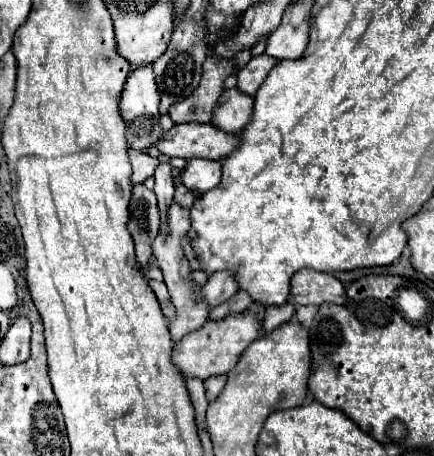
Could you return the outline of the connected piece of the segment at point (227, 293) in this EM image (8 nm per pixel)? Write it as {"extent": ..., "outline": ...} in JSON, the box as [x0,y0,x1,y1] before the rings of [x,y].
{"extent":[202,271,238,307],"outline":[[[216,271],[202,287],[202,295],[212,307],[220,305],[222,301],[228,301],[236,291],[238,291],[238,283],[232,271]]]}

